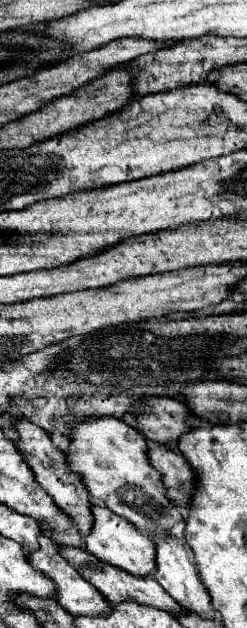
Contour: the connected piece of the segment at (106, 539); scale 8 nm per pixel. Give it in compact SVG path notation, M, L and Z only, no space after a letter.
M91 506L91 514L93 514L93 526L91 526L89 536L85 536L87 552L135 576L147 576L155 570L155 544L147 534L139 532L139 528L135 528L125 518L113 514L105 506Z

